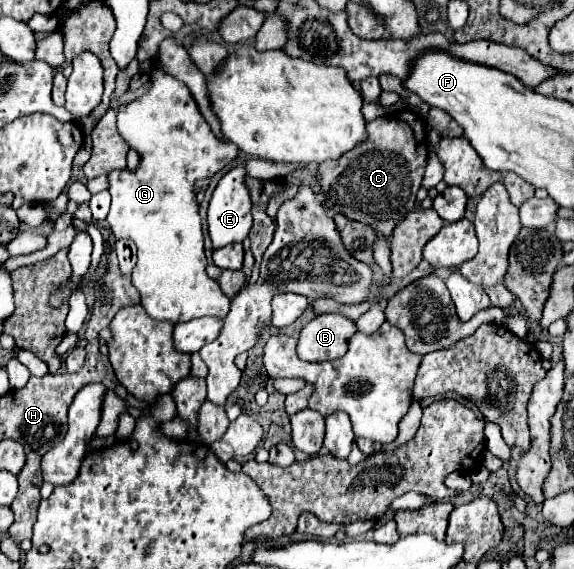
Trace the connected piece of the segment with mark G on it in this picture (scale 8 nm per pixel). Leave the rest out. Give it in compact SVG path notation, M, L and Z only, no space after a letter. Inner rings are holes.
M160 63L152 67L152 85L148 93L118 109L118 131L128 141L128 145L140 153L140 167L136 171L124 169L108 175L112 207L106 221L110 223L110 229L116 237L132 239L138 247L138 263L132 271L132 283L140 291L146 313L152 319L168 319L172 323L206 315L224 319L230 309L230 299L220 293L220 287L204 271L206 255L202 243L202 221L194 197L194 181L218 173L238 155L238 147L218 139L212 133L210 125L204 121L204 117L200 117L188 87L164 73Z

